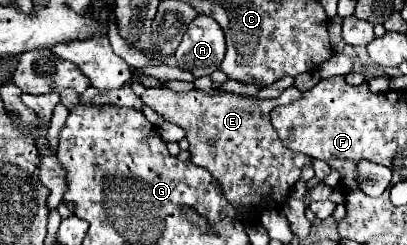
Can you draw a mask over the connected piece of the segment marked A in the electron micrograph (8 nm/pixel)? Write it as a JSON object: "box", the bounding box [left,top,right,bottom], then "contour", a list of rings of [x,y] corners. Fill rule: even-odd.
{"box":[175,16,225,78],"contour":[[[197,16],[189,24],[175,52],[179,68],[191,72],[195,78],[219,70],[223,56],[225,56],[225,36],[211,16]]]}

